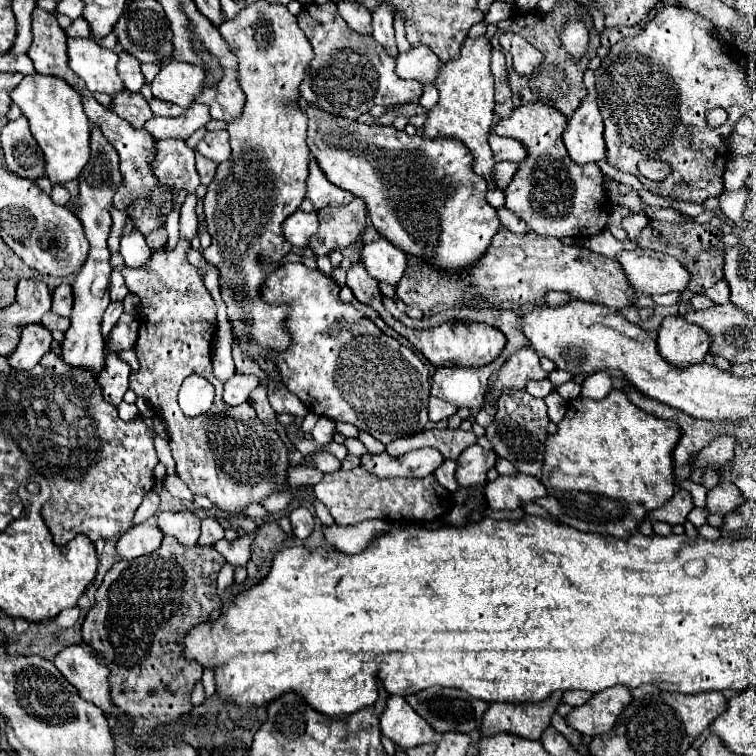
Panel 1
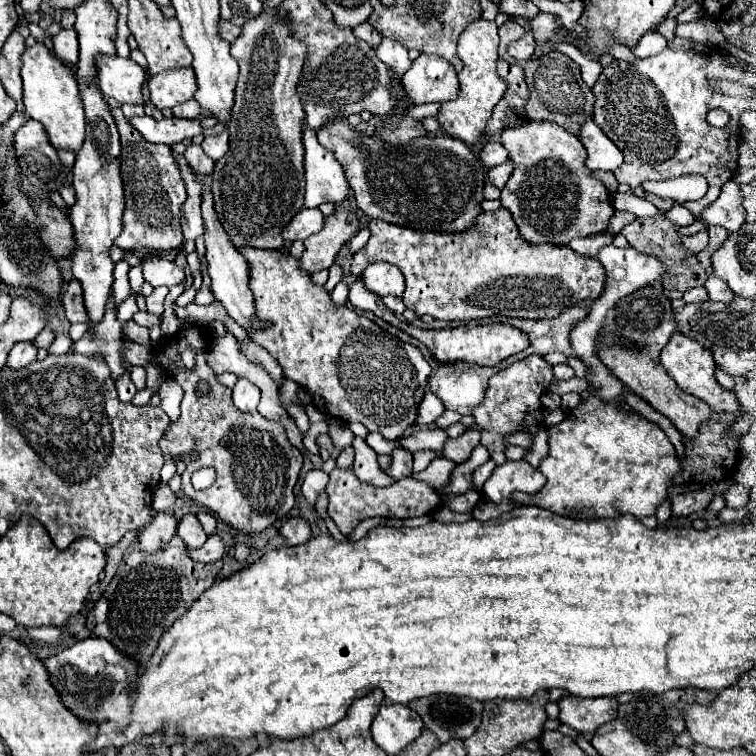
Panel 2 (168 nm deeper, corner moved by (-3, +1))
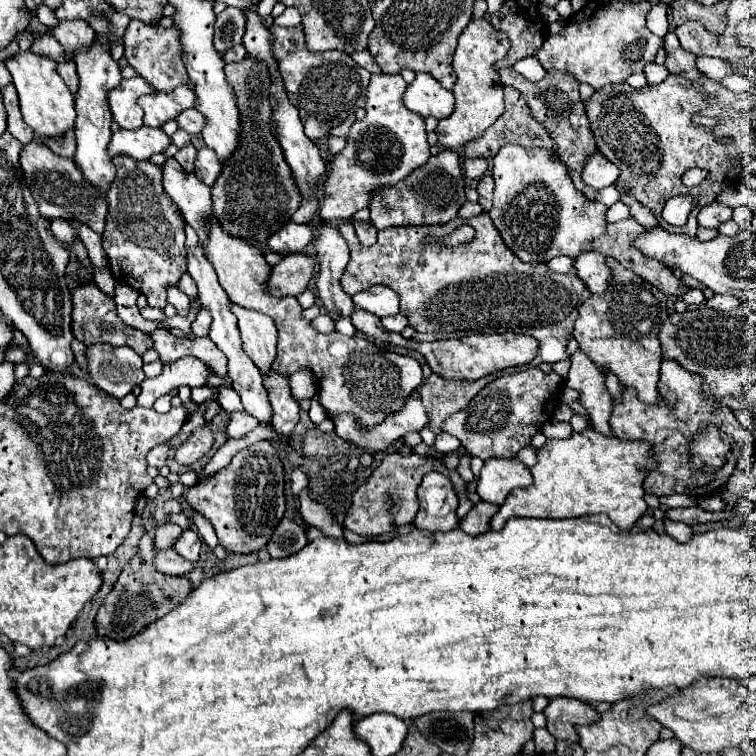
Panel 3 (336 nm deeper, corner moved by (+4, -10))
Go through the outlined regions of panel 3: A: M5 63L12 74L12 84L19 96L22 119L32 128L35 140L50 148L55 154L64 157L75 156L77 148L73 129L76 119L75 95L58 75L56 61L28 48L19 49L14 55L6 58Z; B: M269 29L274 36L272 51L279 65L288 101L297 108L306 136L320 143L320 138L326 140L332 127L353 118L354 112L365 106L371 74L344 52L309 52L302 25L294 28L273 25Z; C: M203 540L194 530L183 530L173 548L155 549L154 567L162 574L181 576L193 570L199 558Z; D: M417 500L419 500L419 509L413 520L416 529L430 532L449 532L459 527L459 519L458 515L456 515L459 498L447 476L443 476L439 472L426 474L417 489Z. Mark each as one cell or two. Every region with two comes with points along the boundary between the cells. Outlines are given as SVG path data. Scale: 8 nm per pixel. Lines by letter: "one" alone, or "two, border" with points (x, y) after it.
A: two, border (72, 129), (70, 128), (59, 138), (36, 136)
B: one
C: two, border (173, 548), (183, 558), (194, 562)
D: one

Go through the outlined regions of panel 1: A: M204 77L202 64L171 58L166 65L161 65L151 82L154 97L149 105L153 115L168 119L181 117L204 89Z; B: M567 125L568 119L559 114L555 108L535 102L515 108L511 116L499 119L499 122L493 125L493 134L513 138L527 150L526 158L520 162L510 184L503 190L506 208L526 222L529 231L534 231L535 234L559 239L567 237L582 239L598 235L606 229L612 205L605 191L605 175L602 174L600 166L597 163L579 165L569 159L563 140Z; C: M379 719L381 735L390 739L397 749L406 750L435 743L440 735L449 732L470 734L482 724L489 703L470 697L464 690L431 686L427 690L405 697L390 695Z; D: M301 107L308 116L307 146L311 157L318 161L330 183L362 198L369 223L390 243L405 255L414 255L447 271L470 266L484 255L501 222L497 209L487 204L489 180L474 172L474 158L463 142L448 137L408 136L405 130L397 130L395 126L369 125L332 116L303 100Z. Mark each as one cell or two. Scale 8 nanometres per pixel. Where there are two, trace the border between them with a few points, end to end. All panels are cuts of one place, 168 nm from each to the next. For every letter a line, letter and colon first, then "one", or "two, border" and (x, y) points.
A: two, border (153, 98), (162, 99), (187, 108)
B: one
C: two, border (405, 697), (405, 701), (439, 736)
D: one

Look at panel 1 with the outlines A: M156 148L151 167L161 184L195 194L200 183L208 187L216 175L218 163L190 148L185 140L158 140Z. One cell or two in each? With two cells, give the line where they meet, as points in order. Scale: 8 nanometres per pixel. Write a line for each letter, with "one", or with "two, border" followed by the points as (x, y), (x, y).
A: two, border (195, 149), (194, 166), (201, 182)

